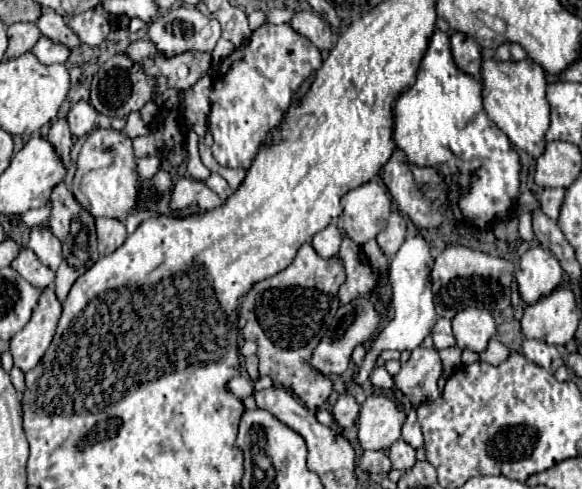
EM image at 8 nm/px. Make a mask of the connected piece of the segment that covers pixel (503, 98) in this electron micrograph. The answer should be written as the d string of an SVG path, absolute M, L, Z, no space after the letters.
M486 53L482 63L482 83L484 83L484 109L488 117L500 127L504 135L518 147L530 153L532 157L540 157L546 149L546 131L550 125L550 105L546 99L548 79L544 69L532 61L524 59L518 63L496 63Z

